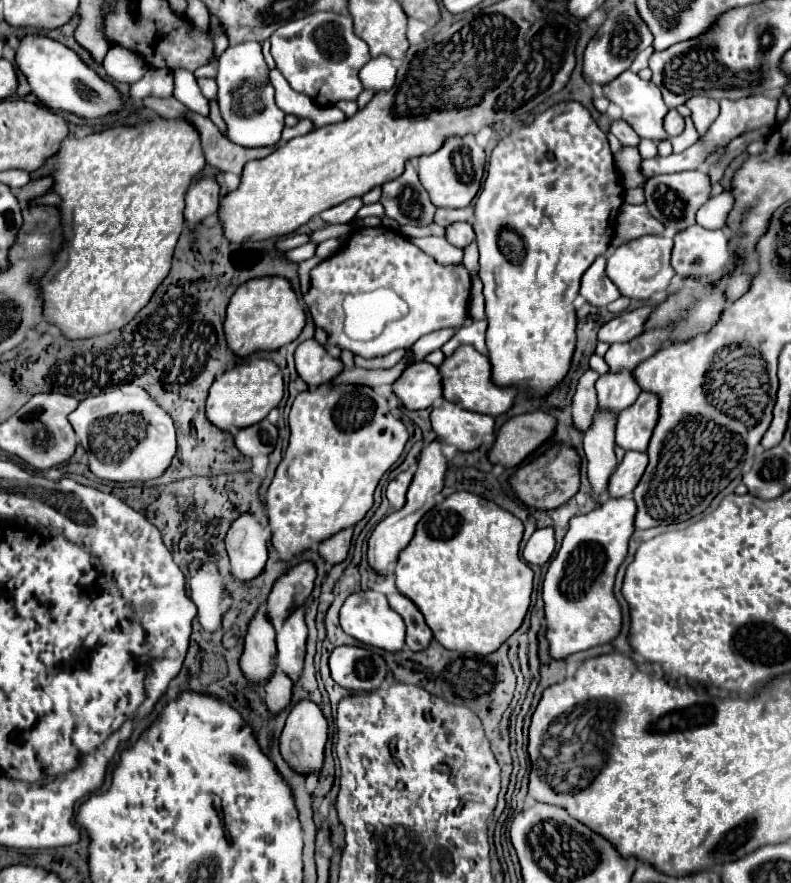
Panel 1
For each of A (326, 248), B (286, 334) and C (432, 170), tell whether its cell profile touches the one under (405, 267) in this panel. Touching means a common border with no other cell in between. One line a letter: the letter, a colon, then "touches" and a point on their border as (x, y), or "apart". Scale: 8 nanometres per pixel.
A: touches (333, 254)
B: touches (302, 305)
C: apart

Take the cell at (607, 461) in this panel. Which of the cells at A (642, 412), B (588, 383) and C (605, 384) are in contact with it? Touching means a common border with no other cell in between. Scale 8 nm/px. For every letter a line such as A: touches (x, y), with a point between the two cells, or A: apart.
A: touches (614, 430)
B: touches (592, 421)
C: touches (607, 411)

